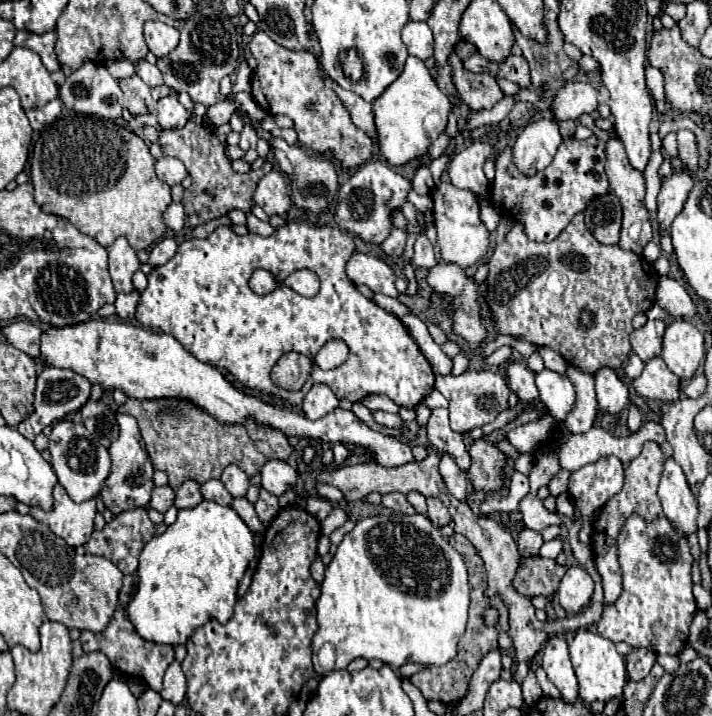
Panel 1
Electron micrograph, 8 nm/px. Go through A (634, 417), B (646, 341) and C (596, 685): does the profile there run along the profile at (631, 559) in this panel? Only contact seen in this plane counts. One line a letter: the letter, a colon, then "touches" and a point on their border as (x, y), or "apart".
A: apart
B: apart
C: touches (603, 636)

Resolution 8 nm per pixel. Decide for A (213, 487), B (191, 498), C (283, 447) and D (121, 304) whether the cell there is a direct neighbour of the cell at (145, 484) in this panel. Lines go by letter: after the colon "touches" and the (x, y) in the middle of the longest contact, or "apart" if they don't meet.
A: apart
B: apart
C: touches (140, 435)
D: apart

